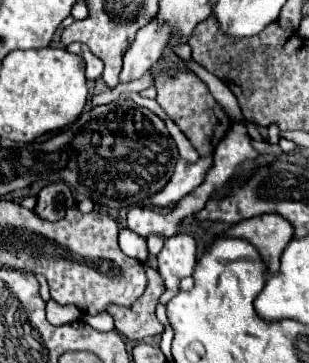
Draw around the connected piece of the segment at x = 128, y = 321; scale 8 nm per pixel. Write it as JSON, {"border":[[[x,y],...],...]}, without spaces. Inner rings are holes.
{"border":[[[148,259],[144,261],[144,269],[148,277],[148,287],[142,293],[142,297],[138,297],[138,301],[134,301],[134,305],[130,307],[120,307],[120,305],[106,307],[106,311],[114,317],[116,331],[128,337],[130,341],[140,341],[144,337],[154,337],[164,333],[164,325],[156,319],[154,311],[166,287],[162,285],[162,277],[158,269],[152,267]]]}

